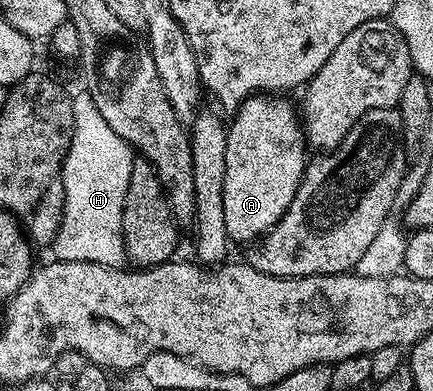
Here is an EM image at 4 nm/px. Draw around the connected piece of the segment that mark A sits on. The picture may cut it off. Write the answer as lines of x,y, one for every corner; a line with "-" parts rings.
262,93
243,101
227,123
227,177
223,177
223,221
234,244
252,244
281,220
305,176
307,140
295,103
281,93

